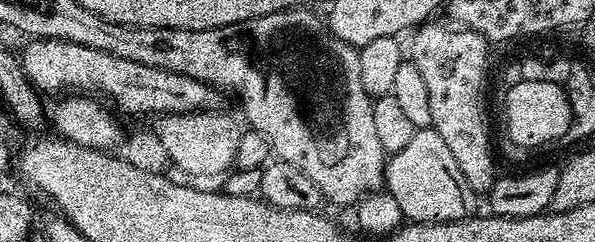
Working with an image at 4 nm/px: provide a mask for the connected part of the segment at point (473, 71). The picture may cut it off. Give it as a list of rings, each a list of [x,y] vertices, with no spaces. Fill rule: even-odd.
[[[426,21],[412,32],[411,61],[427,84],[431,97],[431,130],[439,133],[451,157],[459,165],[467,185],[478,193],[487,193],[499,177],[493,160],[493,139],[489,136],[489,103],[485,100],[485,74],[489,71],[491,44],[479,33],[452,22]]]

